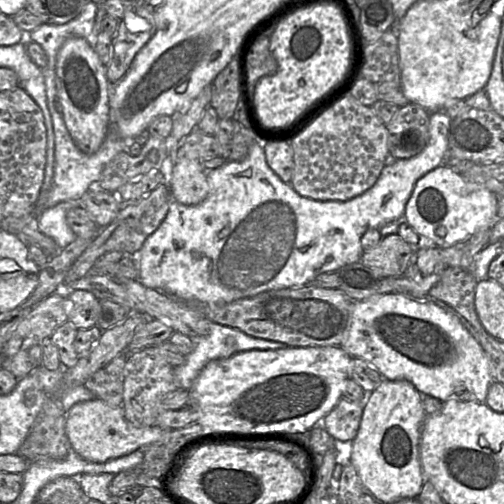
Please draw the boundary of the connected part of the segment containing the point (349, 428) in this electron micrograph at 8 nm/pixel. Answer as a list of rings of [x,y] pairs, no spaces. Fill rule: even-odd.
[[[367,396],[358,401],[348,401],[343,397],[324,417],[324,429],[334,439],[352,442],[356,437]]]

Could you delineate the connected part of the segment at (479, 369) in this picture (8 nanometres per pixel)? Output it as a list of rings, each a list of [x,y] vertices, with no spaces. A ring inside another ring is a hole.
[[[402,294],[375,295],[354,301],[347,327],[347,338],[341,345],[351,357],[363,359],[386,380],[407,380],[421,395],[429,395],[446,402],[458,398],[462,401],[486,401],[493,382],[488,356],[461,321],[430,299],[408,298]]]

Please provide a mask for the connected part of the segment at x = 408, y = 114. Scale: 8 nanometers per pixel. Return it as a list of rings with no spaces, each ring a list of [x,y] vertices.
[[[408,103],[398,109],[394,118],[386,124],[388,150],[396,159],[408,159],[420,154],[429,142],[430,113],[417,104]]]

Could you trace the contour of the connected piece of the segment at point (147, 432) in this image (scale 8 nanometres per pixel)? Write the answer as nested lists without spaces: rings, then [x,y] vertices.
[[[99,399],[77,403],[66,415],[66,434],[73,450],[83,459],[94,463],[104,463],[154,443],[166,444],[172,430],[156,425],[135,427],[127,420],[123,407],[112,407]]]

